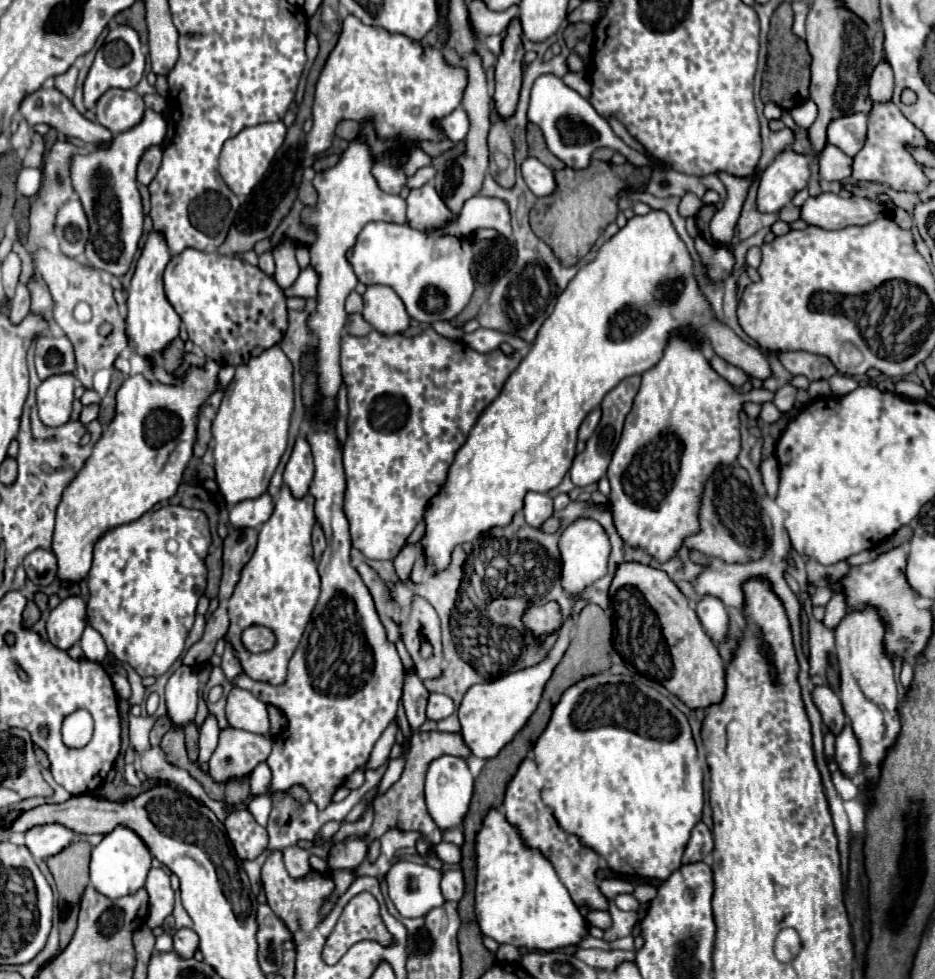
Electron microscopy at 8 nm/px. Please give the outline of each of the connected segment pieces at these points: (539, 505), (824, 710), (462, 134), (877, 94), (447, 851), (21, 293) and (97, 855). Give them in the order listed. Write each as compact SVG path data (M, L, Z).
M528 492L524 498L524 518L530 526L540 528L546 518L552 516L552 498L548 494L538 494L538 492Z
M816 686L812 692L812 700L814 700L816 708L820 710L822 720L830 728L830 732L834 736L840 734L842 728L846 726L846 714L844 714L844 708L842 708L836 692L830 690L828 686Z
M456 108L450 116L446 116L444 120L440 120L440 126L444 128L446 136L454 142L462 142L468 134L468 114L464 112L464 108Z
M886 60L876 64L872 78L870 78L870 98L874 102L888 102L892 100L892 86L894 86L894 74Z
M440 842L438 846L434 846L438 858L444 862L444 864L450 864L450 866L458 866L462 854L460 854L460 848L456 844L450 844L450 842Z
M20 284L16 288L16 296L10 302L10 320L12 324L20 324L24 320L24 316L28 316L30 312L30 292L24 284Z
M118 826L118 828L114 828L114 832L106 834L104 840L98 846L94 846L94 850L92 850L90 884L100 894L104 894L112 900L120 898L120 896L134 894L146 882L146 874L150 870L150 860L152 860L152 854L144 846L144 842L132 830L128 830L124 826Z

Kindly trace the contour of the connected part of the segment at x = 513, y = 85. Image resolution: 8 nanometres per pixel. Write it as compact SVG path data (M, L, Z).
M514 18L502 40L502 50L496 58L496 92L494 92L494 110L502 118L510 118L518 104L518 92L522 84L522 28L520 20Z

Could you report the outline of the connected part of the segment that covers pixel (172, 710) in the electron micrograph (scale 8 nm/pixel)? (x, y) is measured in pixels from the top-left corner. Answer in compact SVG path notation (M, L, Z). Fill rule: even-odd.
M180 666L166 684L166 710L172 728L186 728L196 718L198 676L190 666Z

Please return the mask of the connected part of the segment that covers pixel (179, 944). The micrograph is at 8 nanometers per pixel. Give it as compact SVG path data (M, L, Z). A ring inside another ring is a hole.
M180 928L172 936L172 944L174 944L174 952L178 956L194 958L194 954L198 950L198 936L192 928Z

